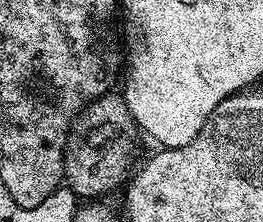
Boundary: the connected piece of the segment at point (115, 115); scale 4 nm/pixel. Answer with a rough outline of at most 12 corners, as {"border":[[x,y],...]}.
{"border":[[122,93],[93,100],[63,153],[66,189],[99,200],[141,138]]}

